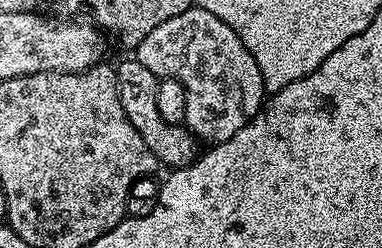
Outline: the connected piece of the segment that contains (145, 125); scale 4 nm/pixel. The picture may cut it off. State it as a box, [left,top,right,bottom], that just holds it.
[115,59,197,170]

